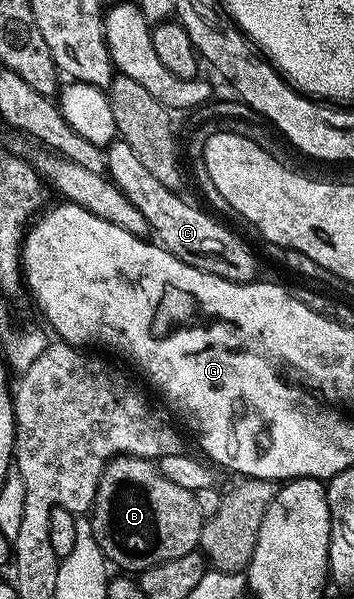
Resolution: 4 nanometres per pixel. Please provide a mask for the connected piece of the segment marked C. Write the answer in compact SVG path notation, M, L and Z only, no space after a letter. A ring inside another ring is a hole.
M121 140L111 142L104 150L106 155L106 174L115 186L140 208L147 227L154 230L153 237L172 256L184 260L192 268L200 268L212 276L220 276L233 282L253 282L259 277L258 262L250 251L250 246L242 238L237 238L226 226L221 226L210 214L205 214L198 206L185 202L181 193L168 189L148 168L144 168L140 156L128 148ZM158 237L158 238L157 238Z

